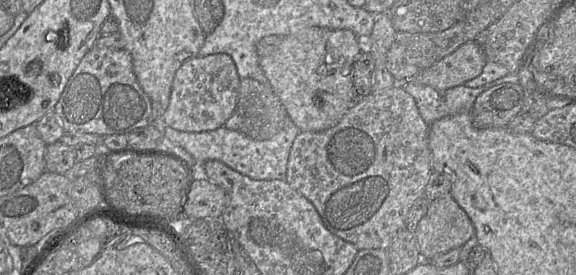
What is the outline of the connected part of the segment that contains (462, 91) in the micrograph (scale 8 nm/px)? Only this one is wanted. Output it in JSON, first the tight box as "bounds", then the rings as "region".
{"bounds":[396,73,519,126],"region":[[[508,73],[502,78],[477,88],[459,85],[446,90],[437,90],[409,80],[399,80],[396,84],[414,98],[421,117],[430,126],[443,117],[471,112],[476,98],[483,91],[502,83],[519,84],[518,73]]]}

